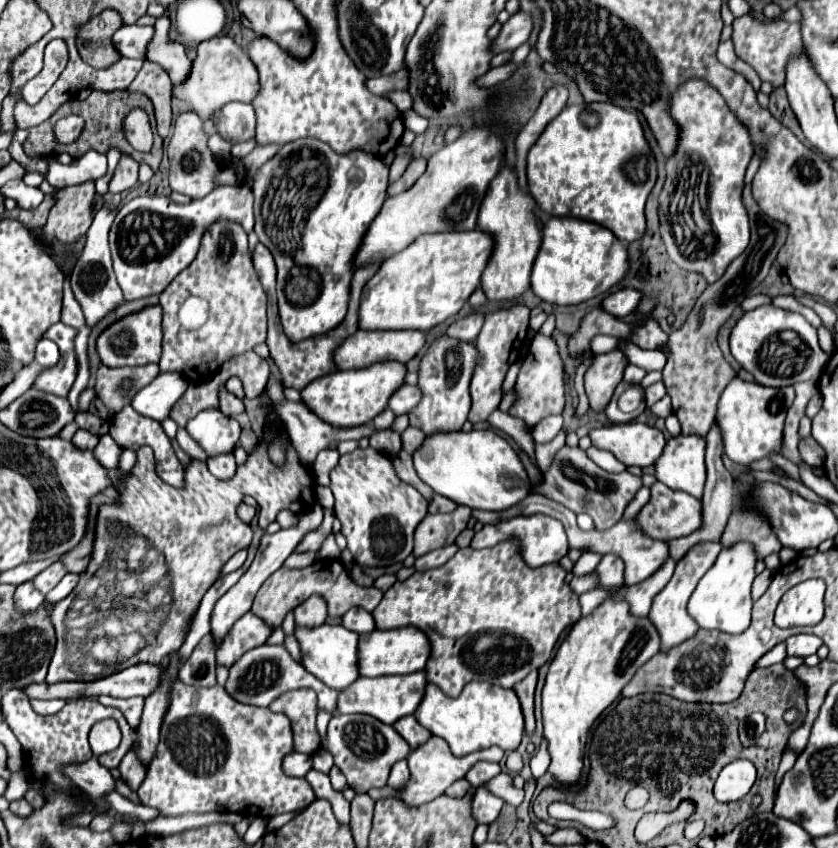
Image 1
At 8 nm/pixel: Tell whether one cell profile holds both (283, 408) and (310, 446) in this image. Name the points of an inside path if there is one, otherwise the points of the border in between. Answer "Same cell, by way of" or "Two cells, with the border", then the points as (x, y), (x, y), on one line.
Same cell, by way of (298, 430)

